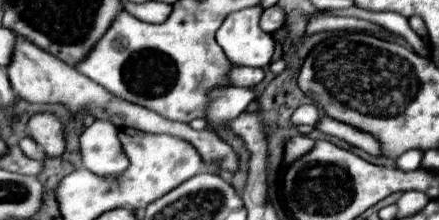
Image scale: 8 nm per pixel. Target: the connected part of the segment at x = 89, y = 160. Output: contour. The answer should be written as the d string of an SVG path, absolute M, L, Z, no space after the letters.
M95 121L87 127L81 141L83 165L101 177L115 177L129 167L129 159L117 139L117 127L109 121Z

